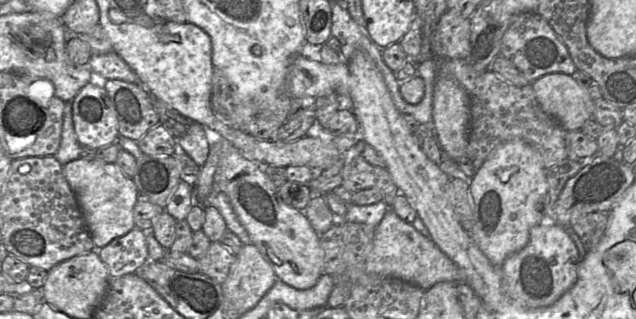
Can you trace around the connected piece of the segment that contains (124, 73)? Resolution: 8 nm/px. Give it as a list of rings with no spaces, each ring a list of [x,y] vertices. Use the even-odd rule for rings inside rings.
[[[109,52],[106,54],[93,54],[88,64],[93,72],[98,73],[107,80],[121,80],[132,83],[143,87],[147,92],[149,92],[148,88],[141,83],[136,72],[115,52]]]

